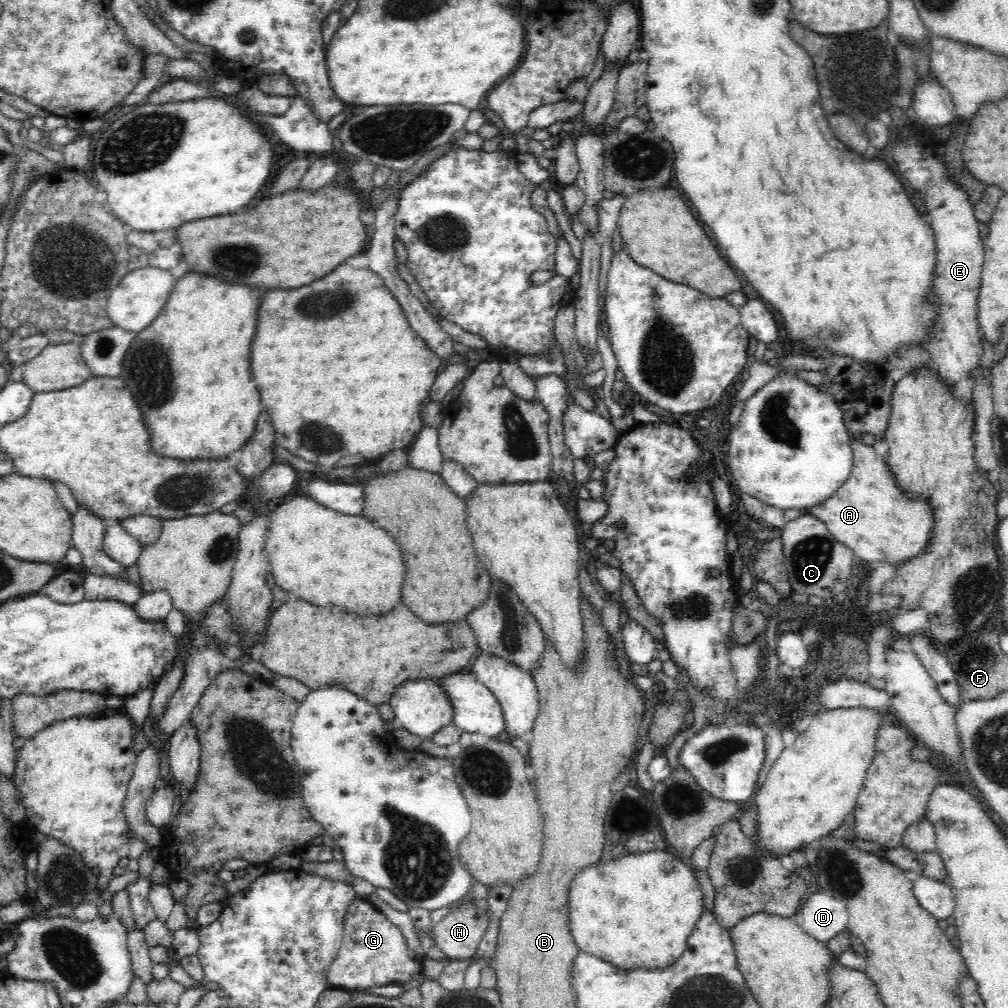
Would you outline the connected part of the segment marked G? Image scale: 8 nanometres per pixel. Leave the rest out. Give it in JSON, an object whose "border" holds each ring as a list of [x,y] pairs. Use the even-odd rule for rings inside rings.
{"border":[[[356,898],[347,908],[343,942],[338,955],[333,958],[327,986],[347,991],[366,991],[388,984],[403,985],[416,980],[423,972],[423,963],[407,946],[405,936],[372,903]]]}

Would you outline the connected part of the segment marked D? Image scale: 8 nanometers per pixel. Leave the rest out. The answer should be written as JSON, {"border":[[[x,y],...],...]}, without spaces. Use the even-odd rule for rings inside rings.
{"border":[[[817,890],[808,898],[804,898],[800,911],[803,917],[801,927],[816,941],[827,944],[837,934],[848,931],[849,914],[847,913],[846,903],[840,899],[835,899],[831,895],[827,895],[821,890]]]}

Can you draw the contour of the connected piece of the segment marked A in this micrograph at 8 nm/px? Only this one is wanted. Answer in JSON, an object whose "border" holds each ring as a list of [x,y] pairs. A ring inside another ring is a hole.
{"border":[[[850,434],[853,450],[852,469],[840,488],[824,502],[806,510],[826,524],[828,532],[845,544],[858,562],[888,562],[893,566],[904,564],[920,556],[929,546],[933,528],[933,507],[924,496],[906,495],[897,485],[885,458],[874,453],[874,447]]]}

